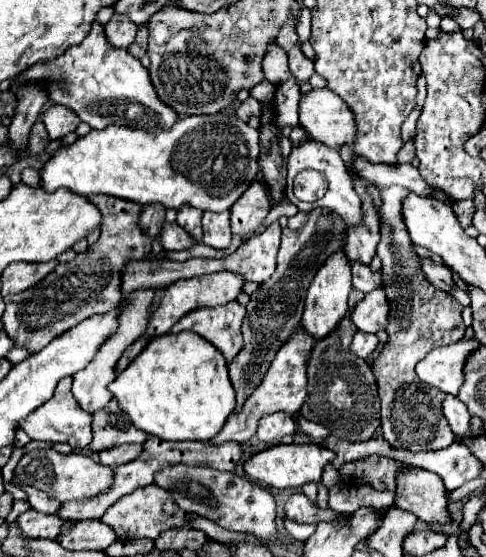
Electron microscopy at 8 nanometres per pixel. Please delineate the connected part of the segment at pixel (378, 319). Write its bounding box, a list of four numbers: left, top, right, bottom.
[349,288,389,334]

